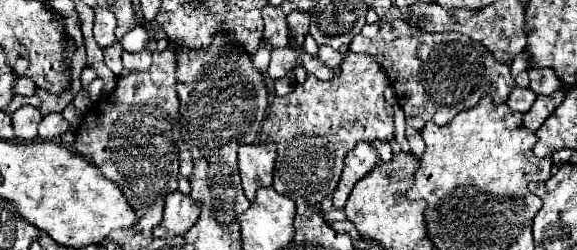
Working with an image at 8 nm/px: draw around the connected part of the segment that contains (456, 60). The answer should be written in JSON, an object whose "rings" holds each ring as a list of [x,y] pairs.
{"rings":[[[403,19],[385,21],[373,39],[357,35],[351,41],[351,51],[371,55],[385,69],[397,103],[405,111],[407,139],[417,157],[425,149],[421,129],[427,121],[445,125],[457,113],[475,107],[481,97],[491,97],[493,103],[505,103],[515,87],[509,67],[497,63],[489,51],[467,53],[463,33],[425,33],[409,27]]]}

